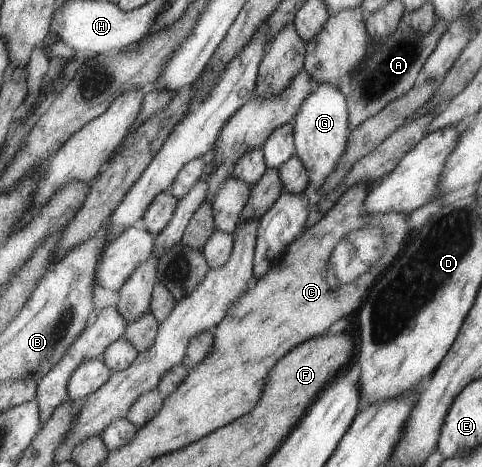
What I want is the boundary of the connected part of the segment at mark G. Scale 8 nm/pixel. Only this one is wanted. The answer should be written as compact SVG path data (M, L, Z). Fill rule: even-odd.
M322 82L316 91L302 103L296 118L293 120L296 154L309 169L311 185L316 191L324 181L337 169L349 143L349 104L347 97L333 84Z

